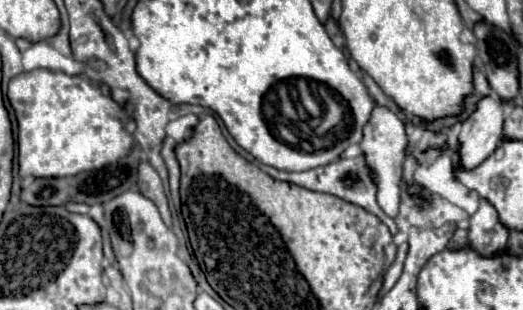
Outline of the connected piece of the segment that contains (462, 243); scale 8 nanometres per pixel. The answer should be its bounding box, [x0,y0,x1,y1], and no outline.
[449,229,469,249]

